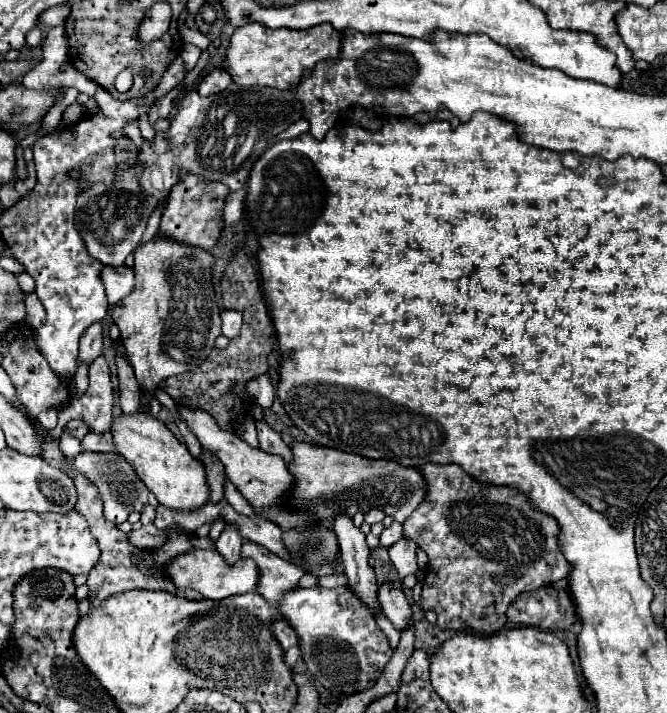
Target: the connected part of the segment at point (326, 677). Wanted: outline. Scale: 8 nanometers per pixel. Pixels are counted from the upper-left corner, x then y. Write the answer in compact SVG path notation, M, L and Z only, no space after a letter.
M295 587L279 601L279 613L295 629L301 657L309 673L327 691L353 695L369 689L393 655L387 637L375 623L373 615L347 587Z

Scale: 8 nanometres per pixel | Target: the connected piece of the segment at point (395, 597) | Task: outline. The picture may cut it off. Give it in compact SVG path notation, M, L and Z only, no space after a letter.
M383 583L379 587L379 603L381 603L385 617L395 625L397 631L403 631L413 623L411 603L401 587L395 587L393 583Z

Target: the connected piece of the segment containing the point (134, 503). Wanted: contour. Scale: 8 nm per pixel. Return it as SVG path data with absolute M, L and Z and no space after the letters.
M81 451L75 461L75 467L79 467L79 471L83 471L85 475L89 475L89 479L99 487L101 495L103 495L103 507L105 507L105 519L119 525L123 521L127 521L131 511L141 511L143 505L147 503L147 487L143 487L141 479L135 475L135 471L131 471L131 465L117 453L103 453L103 455L91 455Z

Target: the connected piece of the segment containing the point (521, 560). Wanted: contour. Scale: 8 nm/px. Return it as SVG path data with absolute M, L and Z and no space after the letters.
M425 463L419 473L427 481L425 501L403 523L403 537L411 539L429 557L427 577L423 583L421 607L437 613L437 625L451 631L475 631L491 635L507 625L507 607L525 591L535 591L543 585L565 579L571 565L563 561L563 553L557 545L559 525L535 511L519 491L511 487L491 487L487 483L475 483L461 467Z

